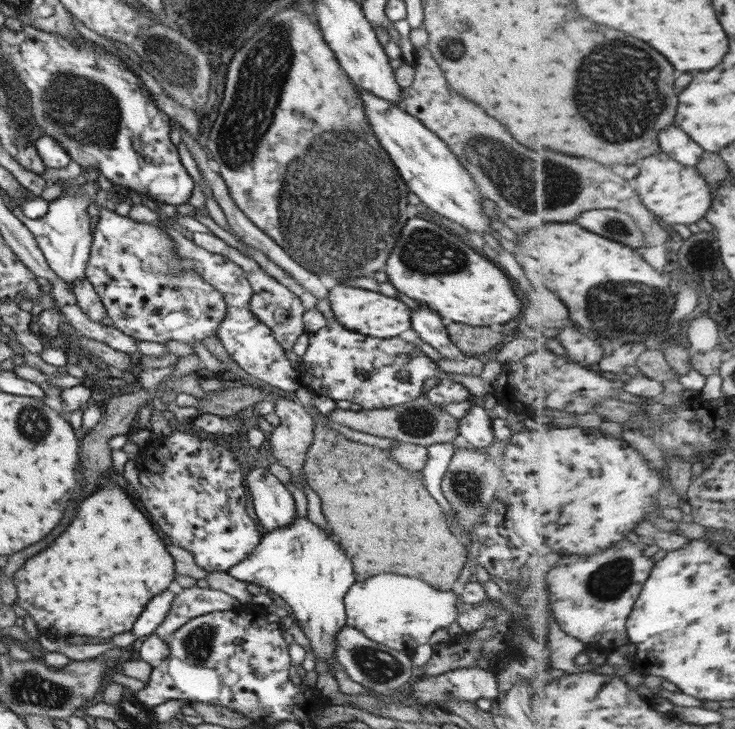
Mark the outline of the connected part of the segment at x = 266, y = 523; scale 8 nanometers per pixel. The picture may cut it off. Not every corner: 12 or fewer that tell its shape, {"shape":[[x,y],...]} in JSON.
{"shape":[[268,468],[245,484],[268,532],[295,522],[294,497]]}

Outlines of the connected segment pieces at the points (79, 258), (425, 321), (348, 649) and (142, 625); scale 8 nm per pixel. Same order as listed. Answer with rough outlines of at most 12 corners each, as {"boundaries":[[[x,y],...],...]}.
{"boundaries":[[[100,188],[48,202],[39,219],[12,213],[35,236],[68,286],[86,279],[92,232],[88,206]],[[418,308],[411,328],[444,359],[465,354],[450,340],[439,314]],[[345,625],[334,658],[349,678],[385,696],[418,675],[397,651]],[[166,589],[148,601],[130,630],[150,636],[164,622],[176,594]]]}

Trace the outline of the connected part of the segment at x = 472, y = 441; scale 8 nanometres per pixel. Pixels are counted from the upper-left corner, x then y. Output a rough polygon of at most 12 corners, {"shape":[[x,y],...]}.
{"shape":[[470,404],[457,422],[459,441],[490,446],[492,418],[482,404]]}

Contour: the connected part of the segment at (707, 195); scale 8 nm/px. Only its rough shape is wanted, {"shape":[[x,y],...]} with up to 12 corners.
{"shape":[[664,151],[633,182],[671,224],[696,224],[714,204],[708,177]]}

